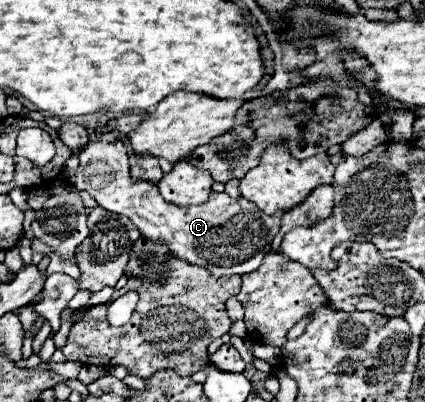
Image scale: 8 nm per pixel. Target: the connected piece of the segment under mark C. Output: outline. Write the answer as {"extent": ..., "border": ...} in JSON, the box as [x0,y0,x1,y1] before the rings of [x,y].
{"extent":[74,132,284,276],"border":[[[110,132],[86,142],[78,150],[78,158],[80,168],[74,176],[78,190],[90,192],[104,210],[128,216],[144,236],[150,240],[160,240],[178,258],[202,266],[214,276],[242,276],[254,272],[262,264],[266,252],[270,252],[270,244],[280,230],[284,212],[268,216],[254,208],[254,204],[250,204],[246,198],[230,198],[226,192],[212,192],[206,204],[186,208],[178,208],[176,204],[162,200],[156,186],[132,180],[128,150],[122,138]]]}

